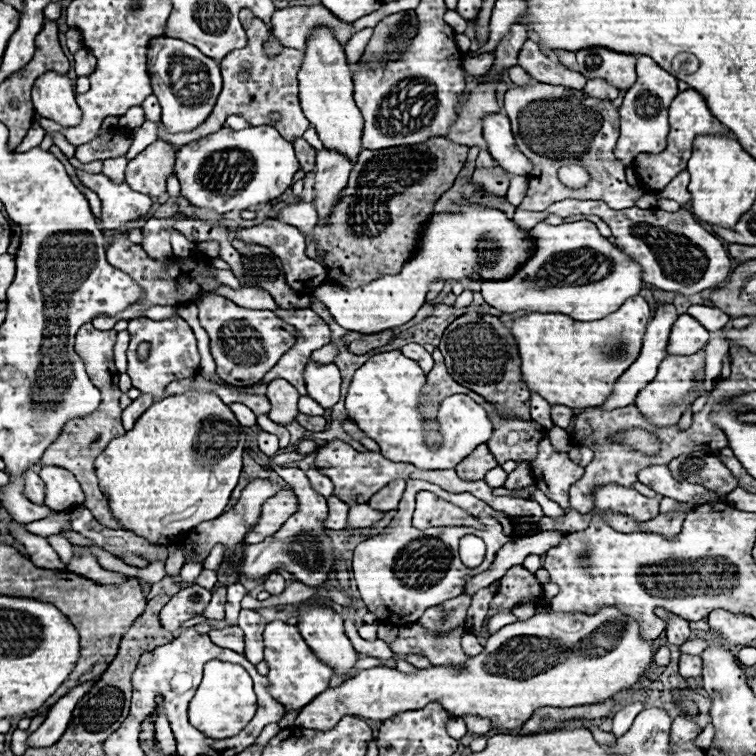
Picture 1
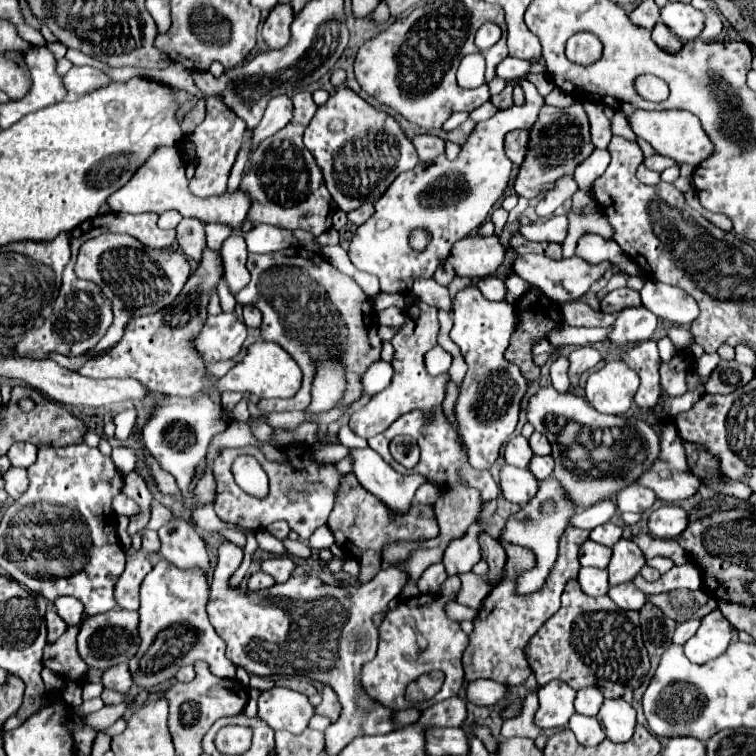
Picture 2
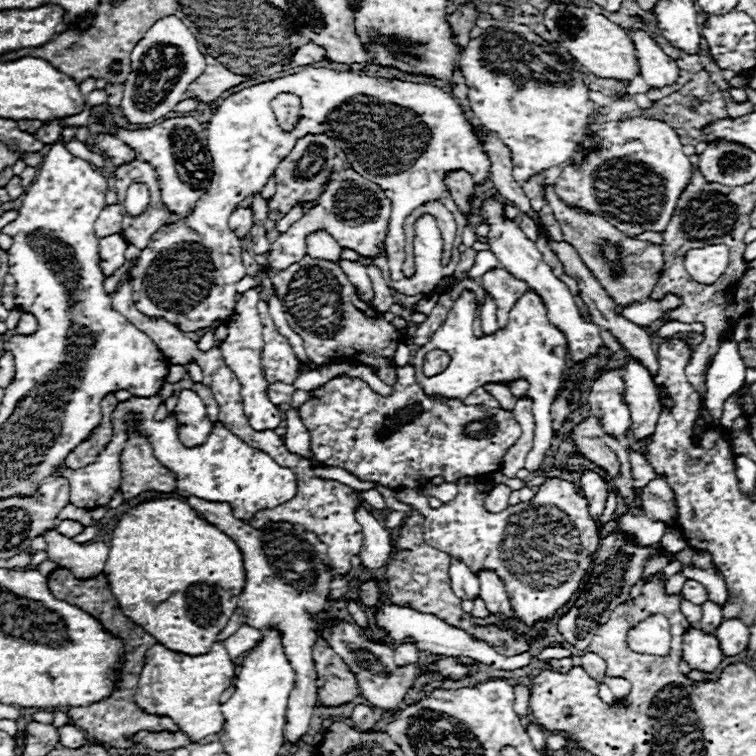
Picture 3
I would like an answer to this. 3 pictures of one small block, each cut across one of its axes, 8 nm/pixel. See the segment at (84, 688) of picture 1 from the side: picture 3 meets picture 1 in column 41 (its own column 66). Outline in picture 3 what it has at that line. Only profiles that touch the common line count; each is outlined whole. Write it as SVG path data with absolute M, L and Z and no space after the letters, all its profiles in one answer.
M68 724L64 728L58 728L60 732L60 744L66 746L66 748L80 748L84 742L86 742L86 736L84 732L80 732L76 726Z

